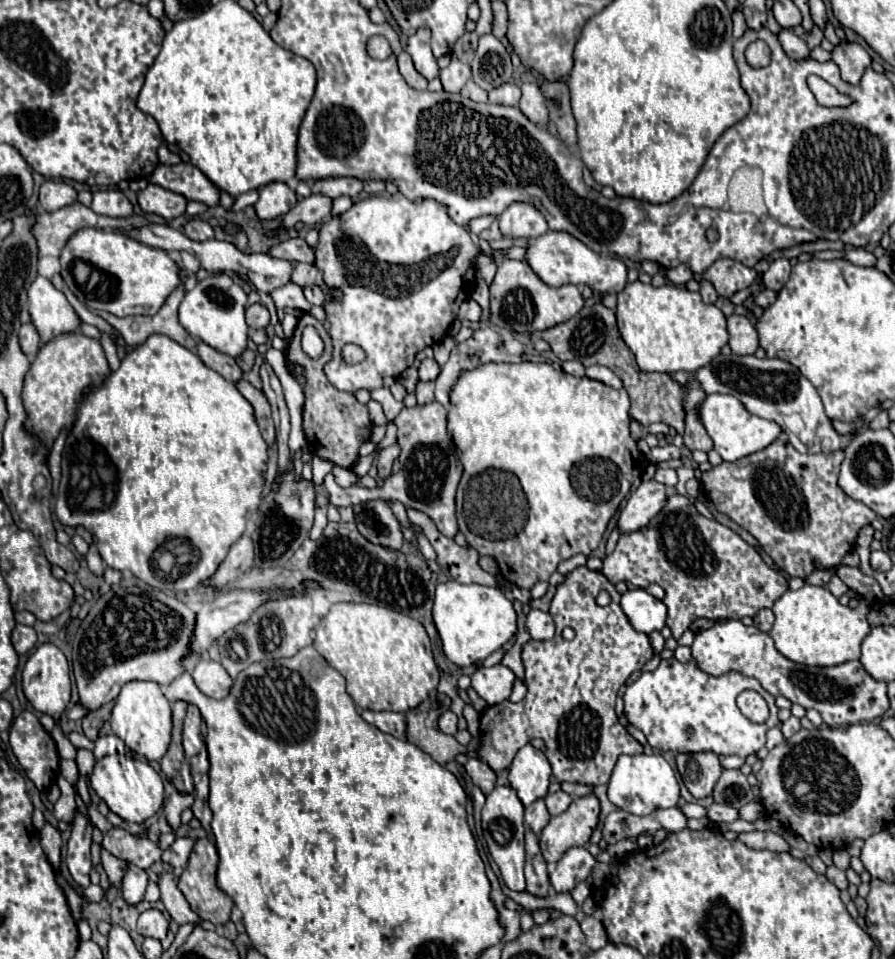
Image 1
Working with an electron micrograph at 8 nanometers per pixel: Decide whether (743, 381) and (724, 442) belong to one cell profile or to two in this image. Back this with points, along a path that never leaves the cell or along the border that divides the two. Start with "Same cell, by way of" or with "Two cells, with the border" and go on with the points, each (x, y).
Two cells, with the border (706, 394), (725, 394), (736, 397), (749, 413), (778, 423), (781, 426), (782, 434)

